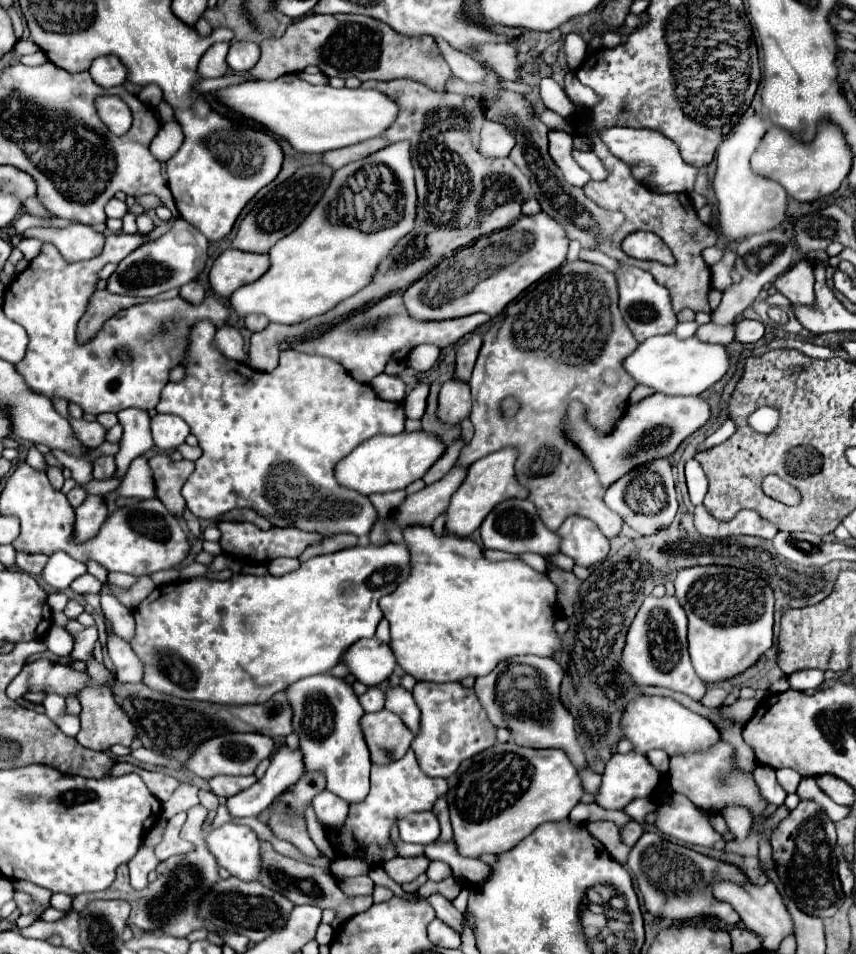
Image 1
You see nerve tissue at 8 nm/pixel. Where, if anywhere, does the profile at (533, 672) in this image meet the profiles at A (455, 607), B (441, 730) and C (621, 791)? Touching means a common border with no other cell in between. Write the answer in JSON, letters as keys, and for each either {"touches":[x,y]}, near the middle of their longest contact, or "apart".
{"A":{"touches":[514,656]},"B":{"touches":[484,708]},"C":{"touches":[599,786]}}

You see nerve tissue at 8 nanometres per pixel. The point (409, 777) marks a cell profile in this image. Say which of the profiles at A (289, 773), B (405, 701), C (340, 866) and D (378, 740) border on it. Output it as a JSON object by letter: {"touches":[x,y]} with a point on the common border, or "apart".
{"A":"apart","B":"apart","C":{"touches":[355,858]},"D":{"touches":[392,761]}}

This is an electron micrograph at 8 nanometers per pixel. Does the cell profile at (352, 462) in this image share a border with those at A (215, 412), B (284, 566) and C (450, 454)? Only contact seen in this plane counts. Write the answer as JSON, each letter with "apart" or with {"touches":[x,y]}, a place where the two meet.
{"A":{"touches":[349,453]},"B":"apart","C":{"touches":[433,463]}}

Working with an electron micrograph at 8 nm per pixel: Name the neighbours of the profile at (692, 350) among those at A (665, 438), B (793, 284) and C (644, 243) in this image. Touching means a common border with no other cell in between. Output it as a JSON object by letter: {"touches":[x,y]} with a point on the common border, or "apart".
{"A":{"touches":[678,395]},"B":"apart","C":"apart"}

